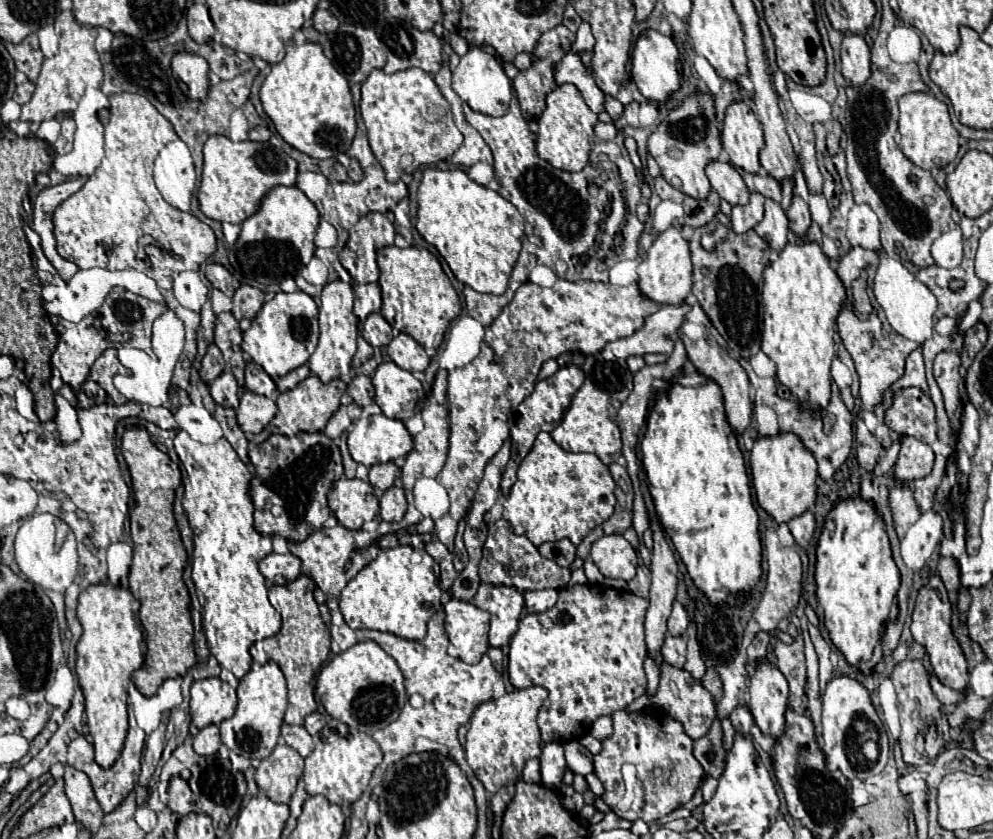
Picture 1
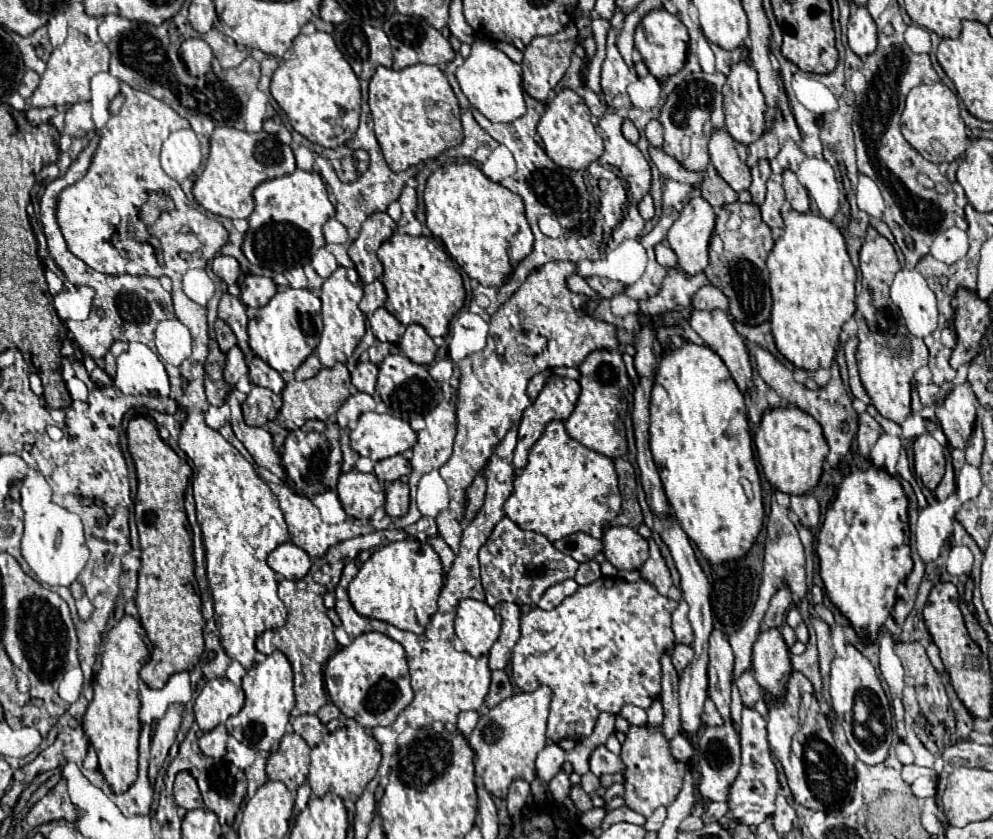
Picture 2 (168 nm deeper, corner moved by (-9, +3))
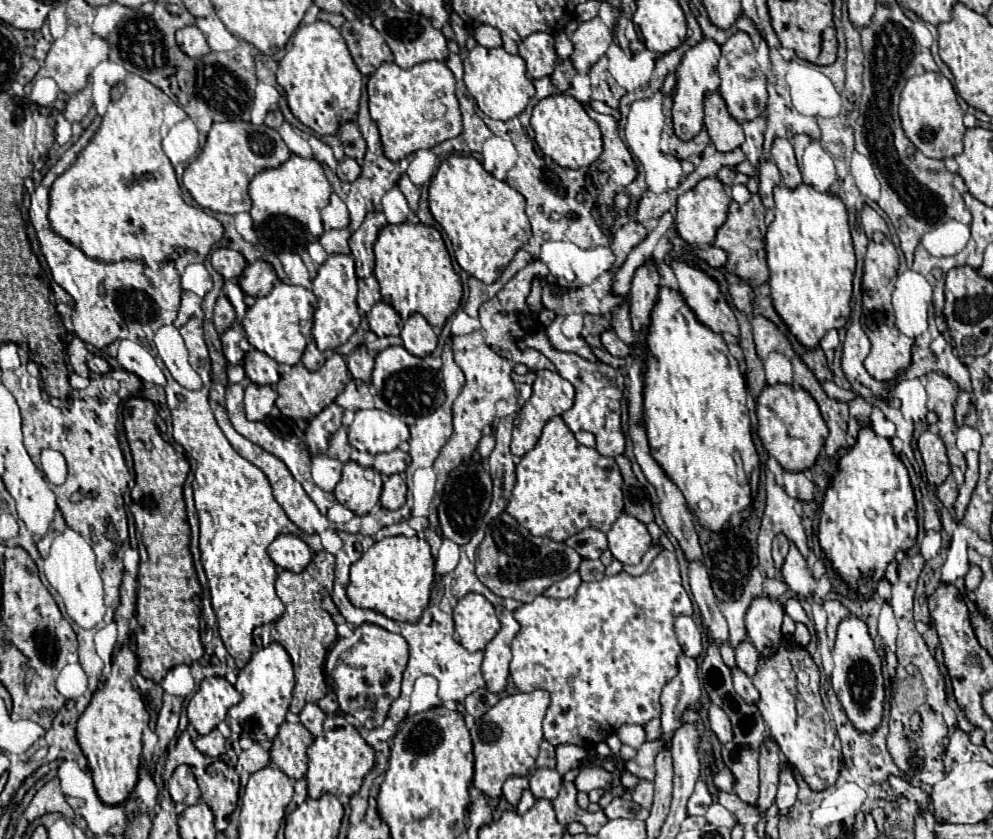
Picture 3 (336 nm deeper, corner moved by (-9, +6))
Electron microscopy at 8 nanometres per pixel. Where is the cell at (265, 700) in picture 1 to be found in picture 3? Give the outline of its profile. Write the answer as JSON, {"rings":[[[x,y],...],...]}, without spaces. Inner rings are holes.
{"rings":[[[269,643],[267,647],[257,649],[247,661],[247,665],[239,669],[237,673],[235,689],[241,693],[241,701],[229,709],[225,719],[231,731],[241,737],[249,737],[257,743],[265,739],[273,739],[289,711],[293,685],[295,685],[293,663],[291,663],[291,657],[287,657],[287,651],[283,649],[283,645]]]}

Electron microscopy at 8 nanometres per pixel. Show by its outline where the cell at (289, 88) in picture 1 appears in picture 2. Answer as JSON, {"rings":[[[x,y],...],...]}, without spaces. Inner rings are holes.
{"rings":[[[313,32],[309,36],[299,34],[293,40],[291,50],[287,50],[271,78],[271,96],[283,108],[293,128],[323,148],[347,144],[359,128],[359,78],[339,52],[333,38],[325,32]]]}

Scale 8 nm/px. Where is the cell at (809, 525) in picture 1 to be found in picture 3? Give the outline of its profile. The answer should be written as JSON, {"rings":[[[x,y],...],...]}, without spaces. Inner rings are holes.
{"rings":[[[785,471],[783,473],[783,487],[785,487],[787,495],[791,495],[795,499],[801,499],[801,501],[811,501],[813,499],[815,485],[801,471],[797,471],[797,473]]]}

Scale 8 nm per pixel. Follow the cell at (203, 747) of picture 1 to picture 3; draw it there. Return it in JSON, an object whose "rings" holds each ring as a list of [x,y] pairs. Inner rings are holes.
{"rings":[[[213,729],[209,735],[199,737],[195,747],[207,757],[220,757],[225,753],[225,737],[219,733],[219,729]]]}

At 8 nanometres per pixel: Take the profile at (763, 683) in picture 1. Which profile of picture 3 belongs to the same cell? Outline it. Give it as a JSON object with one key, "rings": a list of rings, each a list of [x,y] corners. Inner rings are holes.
{"rings":[[[767,595],[755,597],[745,613],[747,635],[761,655],[769,655],[773,647],[777,647],[783,639],[781,621],[783,621],[783,605],[777,599]]]}

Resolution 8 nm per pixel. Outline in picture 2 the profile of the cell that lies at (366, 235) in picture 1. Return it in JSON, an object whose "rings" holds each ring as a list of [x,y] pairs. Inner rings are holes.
{"rings":[[[387,212],[371,214],[361,228],[359,238],[349,248],[349,258],[359,272],[359,278],[369,284],[383,276],[383,266],[377,258],[379,246],[397,230],[397,222],[387,216]]]}

